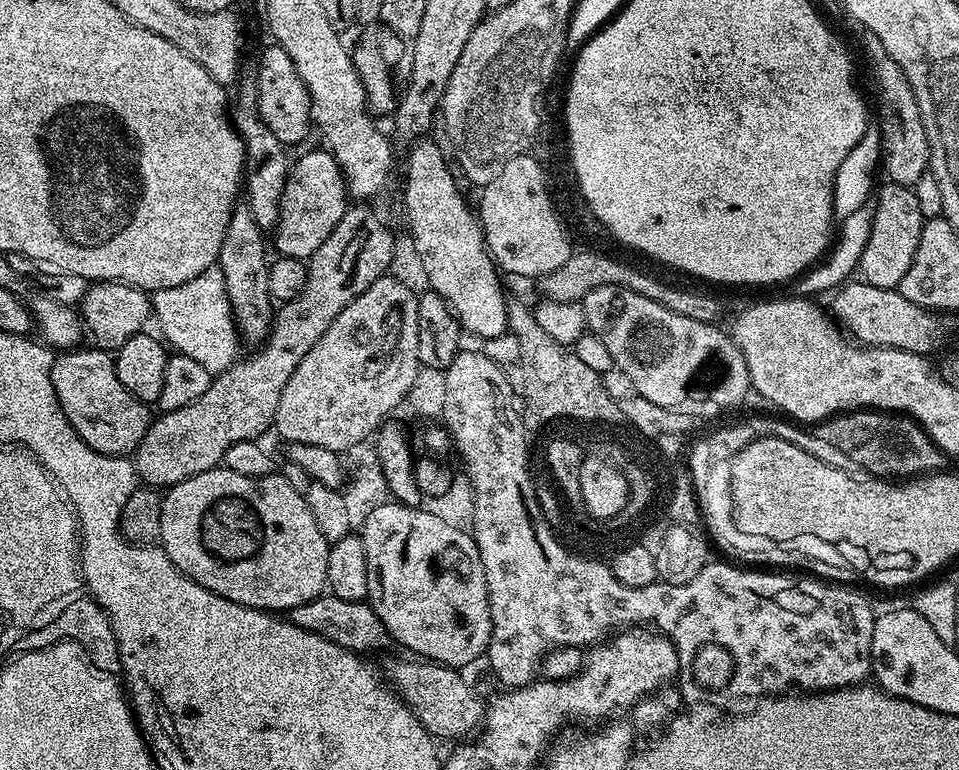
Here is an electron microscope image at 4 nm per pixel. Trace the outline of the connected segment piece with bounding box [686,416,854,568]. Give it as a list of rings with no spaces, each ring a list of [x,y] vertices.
[[[754,416],[738,424],[724,426],[700,439],[693,445],[689,445],[686,454],[686,467],[690,473],[694,494],[701,509],[702,521],[707,535],[711,538],[713,545],[730,555],[735,561],[763,566],[766,568],[782,568],[785,562],[802,560],[804,554],[800,548],[792,548],[792,544],[804,543],[804,535],[796,535],[794,538],[784,540],[772,539],[768,535],[748,534],[742,532],[735,523],[735,508],[732,504],[732,482],[731,482],[731,460],[742,451],[745,446],[754,440],[759,440],[764,436],[774,436],[806,450],[812,457],[818,458],[827,465],[844,471],[853,469],[851,458],[847,457],[838,447],[830,442],[818,438],[813,431],[804,429],[791,421],[779,418],[776,420],[768,416]]]

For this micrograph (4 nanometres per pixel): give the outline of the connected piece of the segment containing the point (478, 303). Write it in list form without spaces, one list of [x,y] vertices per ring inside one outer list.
[[[421,138],[407,149],[408,152],[408,181],[404,184],[404,208],[408,211],[408,228],[412,231],[412,244],[416,247],[416,256],[420,259],[420,268],[424,271],[424,276],[428,279],[427,287],[433,292],[437,292],[442,299],[446,301],[456,318],[460,323],[461,329],[465,333],[473,332],[474,335],[480,336],[484,340],[489,340],[495,336],[501,336],[503,332],[508,331],[508,323],[506,322],[506,306],[508,300],[504,296],[504,288],[500,285],[502,279],[501,273],[498,271],[492,256],[488,253],[488,247],[484,245],[484,232],[480,229],[480,222],[475,211],[468,209],[468,204],[464,201],[464,196],[460,193],[460,188],[456,185],[456,180],[452,177],[452,172],[448,169],[448,164],[444,161],[444,152],[438,145],[432,141],[432,138]]]

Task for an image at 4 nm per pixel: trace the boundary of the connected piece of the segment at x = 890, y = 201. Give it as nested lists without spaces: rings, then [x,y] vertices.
[[[884,182],[875,193],[877,202],[873,225],[870,229],[869,242],[862,251],[858,267],[863,283],[879,288],[899,289],[902,278],[906,278],[906,270],[910,270],[910,262],[914,258],[914,250],[918,250],[918,238],[922,238],[922,226],[925,216],[918,210],[918,198],[915,191],[907,184]]]

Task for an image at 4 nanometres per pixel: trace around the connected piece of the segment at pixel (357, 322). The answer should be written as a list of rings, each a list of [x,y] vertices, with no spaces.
[[[385,274],[382,278],[378,278],[378,282],[374,282],[362,294],[358,294],[358,298],[354,298],[354,302],[350,302],[350,306],[346,306],[346,310],[342,310],[342,314],[338,314],[338,318],[334,318],[334,322],[330,322],[330,330],[326,330],[326,334],[322,334],[322,338],[318,338],[318,342],[314,342],[314,347],[310,349],[310,354],[306,354],[306,358],[302,358],[302,362],[298,362],[298,370],[294,370],[294,374],[290,374],[290,378],[286,382],[286,386],[282,390],[282,398],[278,402],[278,410],[274,421],[274,432],[284,439],[288,444],[292,443],[309,443],[315,446],[324,446],[328,450],[332,450],[339,454],[344,454],[348,448],[357,445],[364,439],[371,437],[376,429],[393,415],[392,412],[400,403],[404,404],[408,399],[408,393],[415,386],[415,378],[421,370],[418,358],[418,300],[417,293],[412,293],[408,289],[408,284],[404,280],[395,280],[392,274]]]

